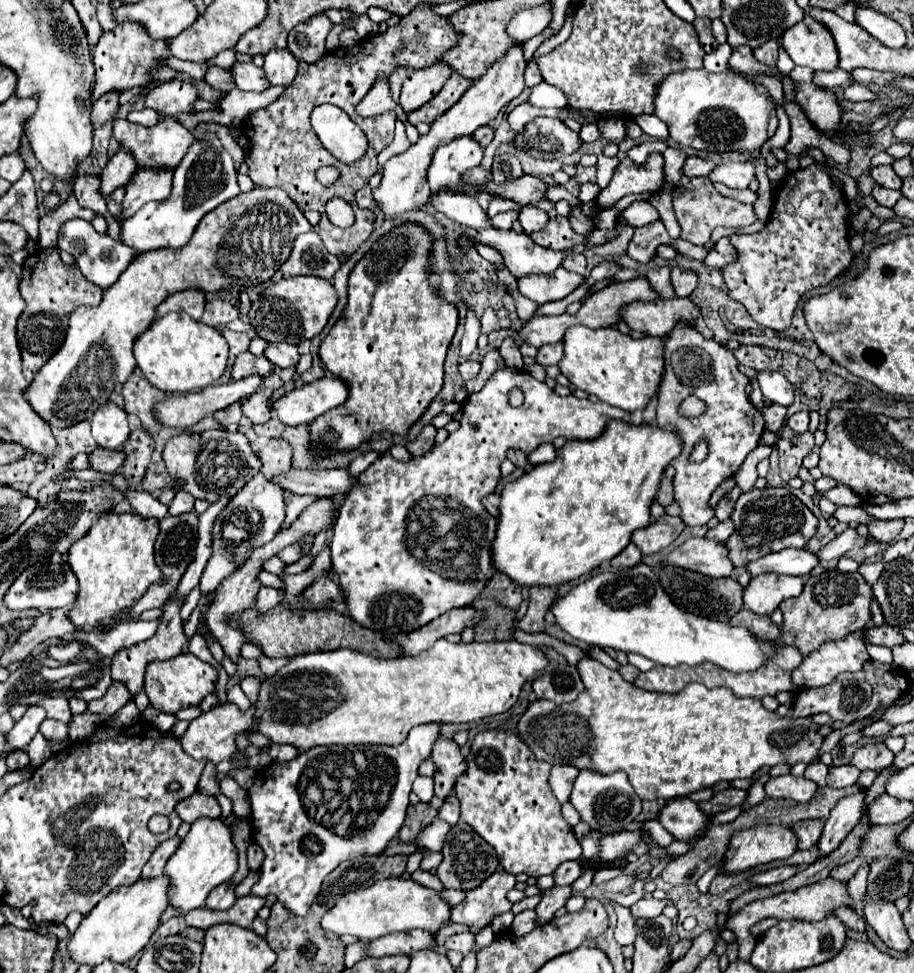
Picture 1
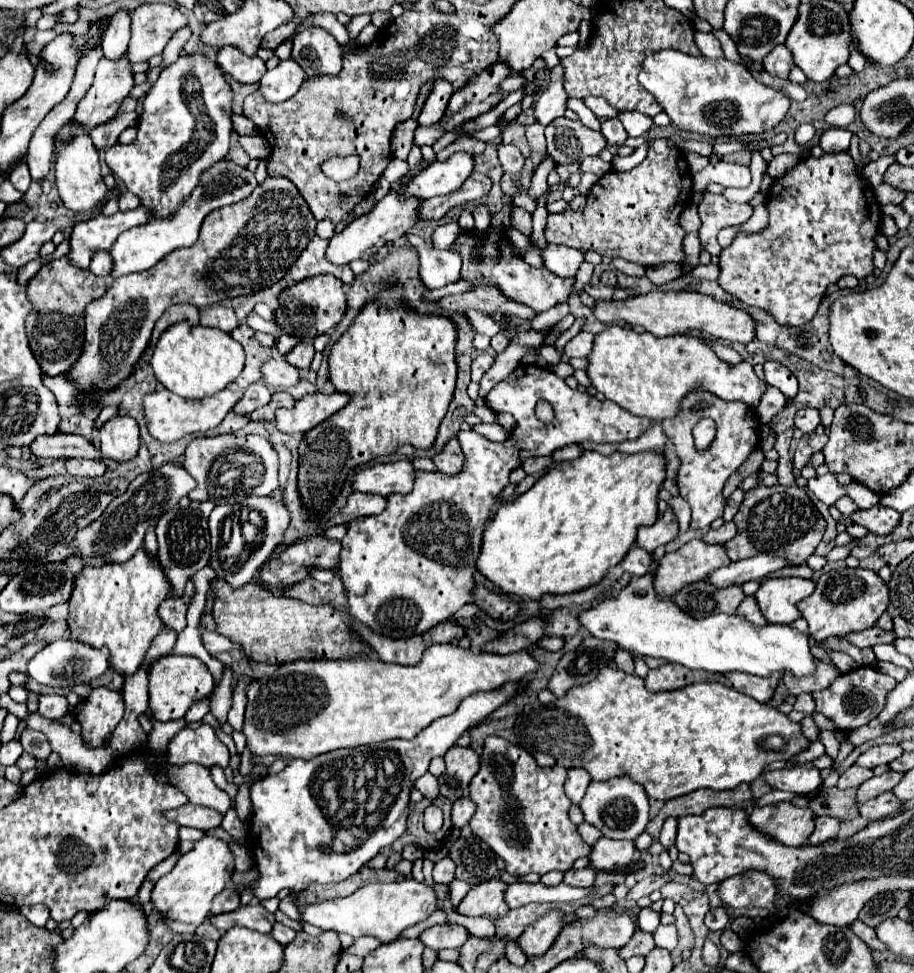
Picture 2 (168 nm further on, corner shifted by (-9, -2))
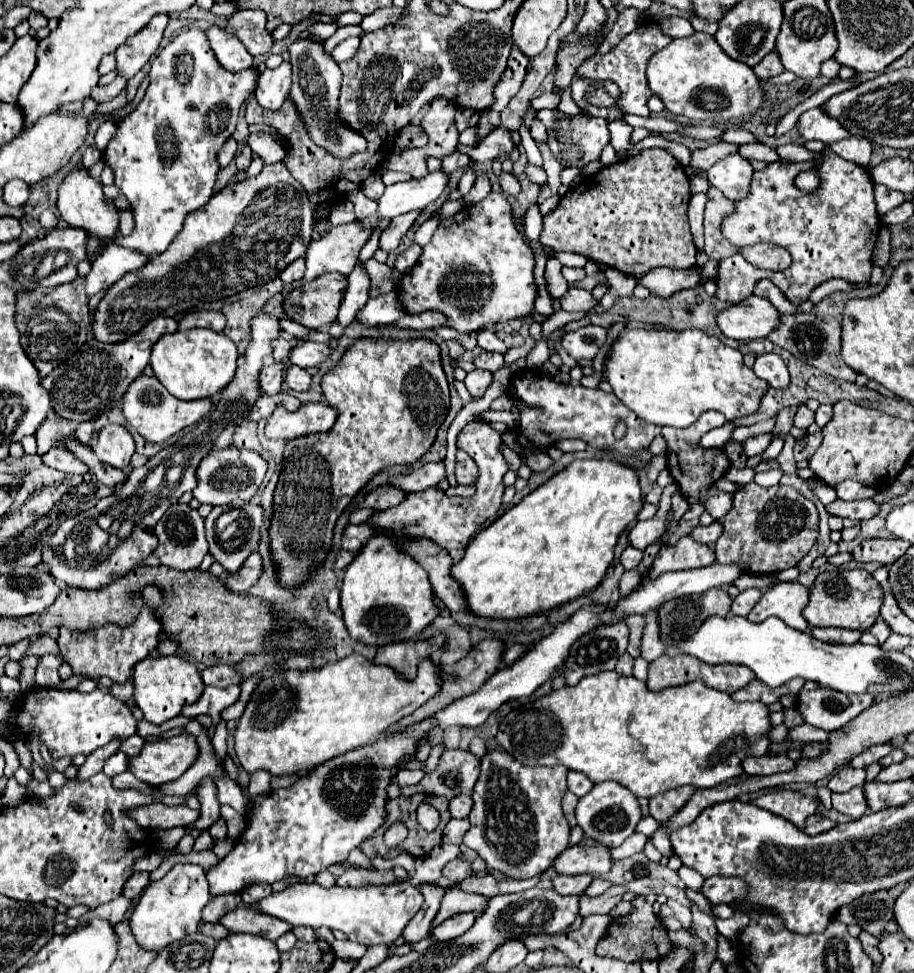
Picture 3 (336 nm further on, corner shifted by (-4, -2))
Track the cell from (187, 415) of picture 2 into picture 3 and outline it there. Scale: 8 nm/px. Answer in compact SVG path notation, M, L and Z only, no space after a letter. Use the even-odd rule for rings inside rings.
M139 376L127 390L123 398L123 414L131 426L137 428L137 432L149 440L149 442L165 442L177 432L181 432L187 426L195 426L201 422L203 416L207 416L213 410L213 400L211 398L201 398L193 402L179 400L171 396L165 386L155 378L155 376Z

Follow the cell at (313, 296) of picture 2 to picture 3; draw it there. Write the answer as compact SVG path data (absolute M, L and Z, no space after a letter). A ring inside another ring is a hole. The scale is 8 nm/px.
M337 272L321 274L287 294L285 316L309 330L323 330L335 322L345 288L345 276Z

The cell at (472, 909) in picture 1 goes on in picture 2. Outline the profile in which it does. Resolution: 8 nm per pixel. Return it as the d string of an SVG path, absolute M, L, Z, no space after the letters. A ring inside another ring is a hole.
M490 880L474 886L458 904L458 912L466 916L486 916L490 920L502 918L510 908L504 900L506 884L502 880Z

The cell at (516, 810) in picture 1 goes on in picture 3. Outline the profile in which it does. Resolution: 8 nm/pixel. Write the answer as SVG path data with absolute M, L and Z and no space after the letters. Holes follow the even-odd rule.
M501 748L489 750L481 758L481 778L471 794L471 828L463 844L477 850L489 870L497 870L509 878L523 880L543 874L557 854L569 848L571 826L561 810L567 772L565 766L525 766Z

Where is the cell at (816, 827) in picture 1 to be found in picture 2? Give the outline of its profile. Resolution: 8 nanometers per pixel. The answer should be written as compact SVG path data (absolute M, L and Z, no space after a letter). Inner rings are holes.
M820 816L820 818L816 818L816 828L814 828L814 832L810 834L808 842L810 842L810 844L820 844L820 842L832 840L832 838L836 838L838 828L840 828L840 822L838 822L836 818L830 818L830 816L822 818L822 816Z

